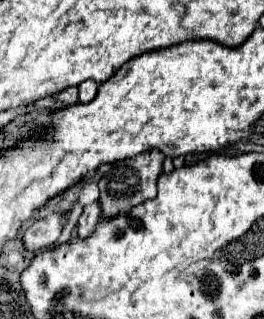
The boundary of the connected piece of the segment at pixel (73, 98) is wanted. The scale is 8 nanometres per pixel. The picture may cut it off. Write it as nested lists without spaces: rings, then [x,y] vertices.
[[[66,88],[66,90],[62,90],[62,92],[58,92],[56,96],[52,96],[56,102],[62,102],[62,104],[66,104],[66,106],[70,106],[70,104],[76,104],[78,102],[78,88]]]

